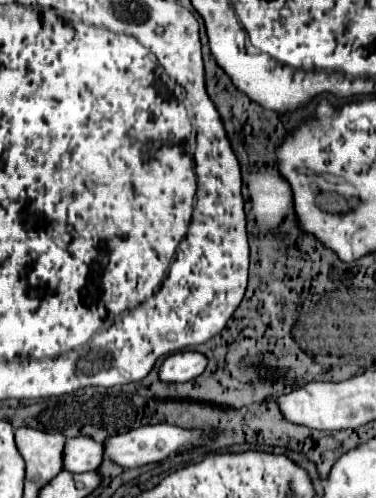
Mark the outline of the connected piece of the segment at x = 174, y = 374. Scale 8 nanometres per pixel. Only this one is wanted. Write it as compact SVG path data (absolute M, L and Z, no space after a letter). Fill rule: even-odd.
M183 350L167 356L159 368L161 382L189 382L207 366L207 358L195 350Z

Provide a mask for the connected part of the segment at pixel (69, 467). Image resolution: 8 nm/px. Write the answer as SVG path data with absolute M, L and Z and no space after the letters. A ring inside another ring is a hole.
M89 436L71 438L65 442L63 452L63 470L67 472L89 472L103 462L103 444L95 442Z

